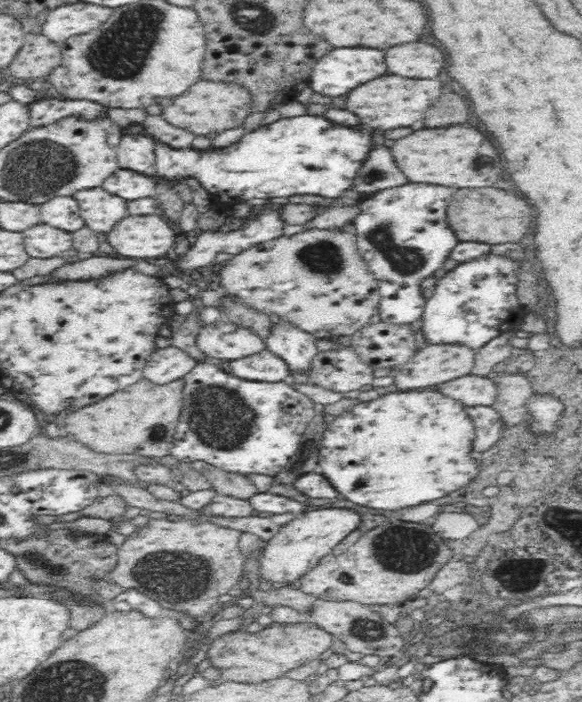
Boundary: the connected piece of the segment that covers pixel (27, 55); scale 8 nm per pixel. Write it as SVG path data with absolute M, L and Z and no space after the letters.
M25 33L23 47L17 55L16 60L10 64L8 70L18 80L38 81L38 78L46 78L54 68L62 64L62 48L43 34Z

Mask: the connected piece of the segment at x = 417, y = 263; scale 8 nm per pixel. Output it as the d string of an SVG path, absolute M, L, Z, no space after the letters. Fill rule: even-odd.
M404 184L400 188L387 188L370 196L365 196L358 203L358 214L354 216L355 237L358 252L374 272L378 284L380 284L380 316L384 322L394 324L410 324L419 320L424 310L424 298L420 292L420 282L440 270L444 260L452 248L458 244L454 232L450 230L446 222L446 210L450 204L450 198L454 196L454 188L436 186L436 184Z

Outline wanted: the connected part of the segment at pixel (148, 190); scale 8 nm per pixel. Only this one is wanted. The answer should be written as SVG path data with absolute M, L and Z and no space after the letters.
M118 169L101 186L106 192L123 198L124 201L136 201L141 198L154 197L156 178L139 172Z

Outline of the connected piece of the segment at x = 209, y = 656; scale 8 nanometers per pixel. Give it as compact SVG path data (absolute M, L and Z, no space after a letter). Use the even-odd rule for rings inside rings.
M272 621L267 627L258 630L256 634L240 628L217 636L211 643L208 643L209 647L204 660L221 669L221 679L213 684L220 684L222 680L257 684L282 677L292 668L310 664L310 660L320 658L320 654L326 652L335 639L329 632L320 630L310 623Z

